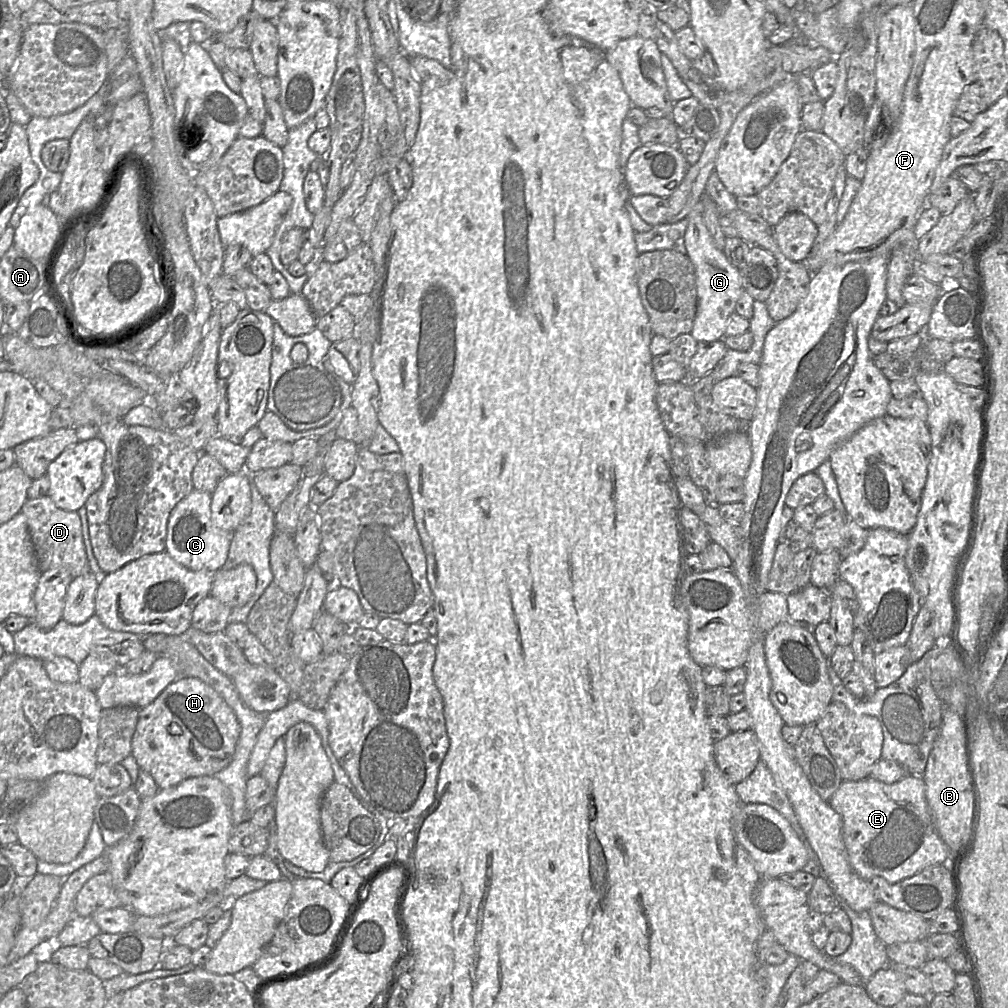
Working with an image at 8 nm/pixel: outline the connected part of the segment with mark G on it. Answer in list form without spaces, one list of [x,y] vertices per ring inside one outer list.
[[[700,201],[698,207],[687,215],[687,219],[685,245],[687,256],[695,268],[698,297],[691,335],[697,342],[715,341],[725,337],[728,320],[735,312],[736,303],[742,292],[745,291],[742,276],[739,269],[728,261],[723,250],[716,247],[700,212]]]

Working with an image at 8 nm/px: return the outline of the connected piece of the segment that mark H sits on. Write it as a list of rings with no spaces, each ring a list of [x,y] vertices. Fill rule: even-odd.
[[[180,676],[149,705],[139,709],[131,754],[160,789],[199,776],[212,776],[234,757],[240,724],[224,698],[197,678]]]

